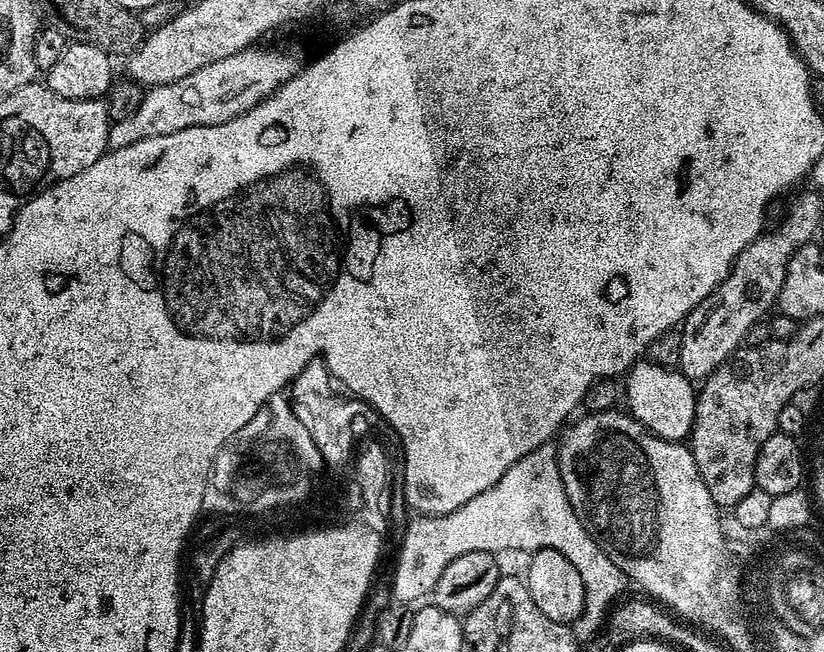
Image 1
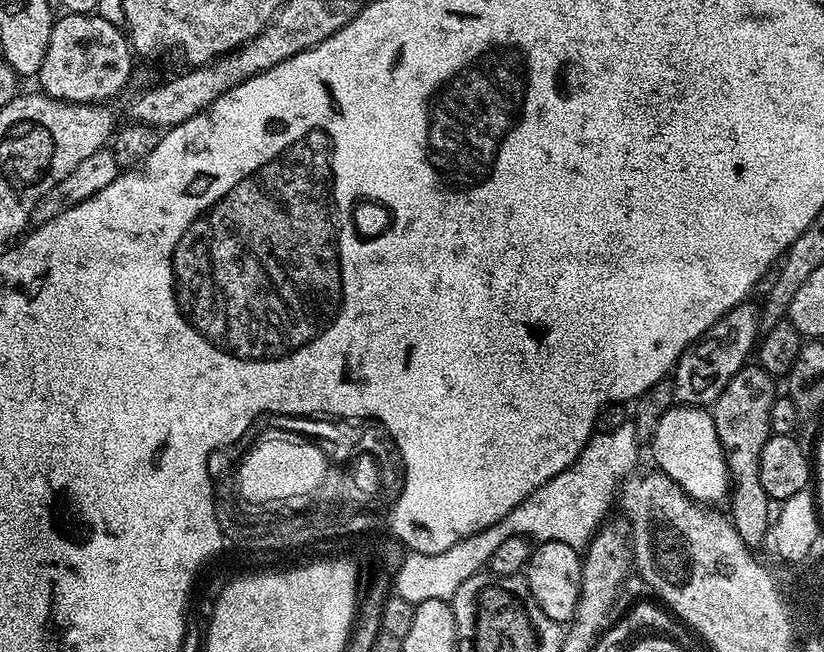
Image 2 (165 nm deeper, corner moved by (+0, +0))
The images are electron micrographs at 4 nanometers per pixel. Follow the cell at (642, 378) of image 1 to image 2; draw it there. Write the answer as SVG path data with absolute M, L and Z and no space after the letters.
M673 406L658 418L657 429L651 434L652 456L656 459L655 467L665 472L684 493L701 506L720 506L729 499L730 477L722 446L718 442L718 430L712 421L711 411L704 406Z

